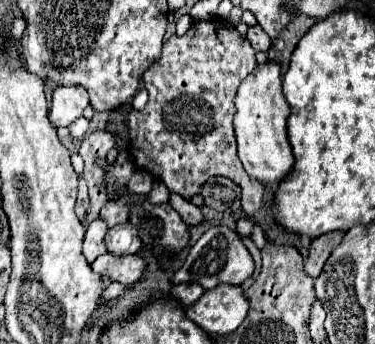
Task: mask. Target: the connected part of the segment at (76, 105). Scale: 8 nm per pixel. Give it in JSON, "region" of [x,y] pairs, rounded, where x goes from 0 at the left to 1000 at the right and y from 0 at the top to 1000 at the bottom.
{"region":[[[189,247],[189,253],[152,253],[141,265],[141,294],[136,294],[136,328],[131,352],[147,369],[179,369],[200,346],[216,340],[221,317],[237,305],[237,276],[227,253],[216,247]]]}

